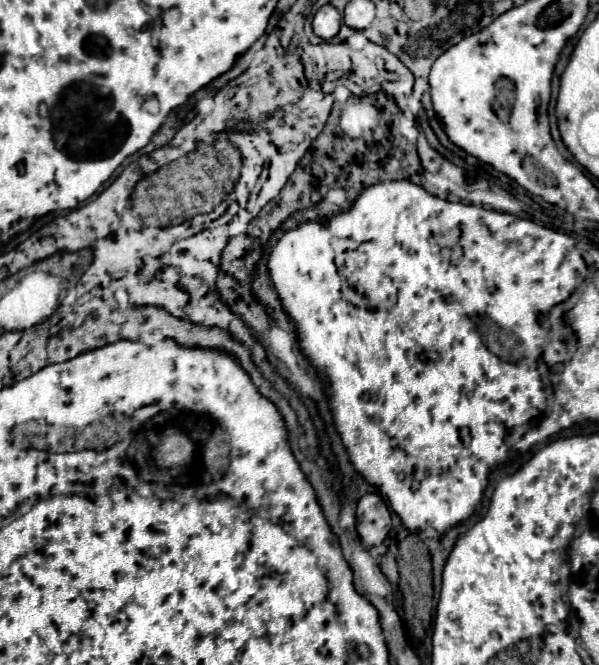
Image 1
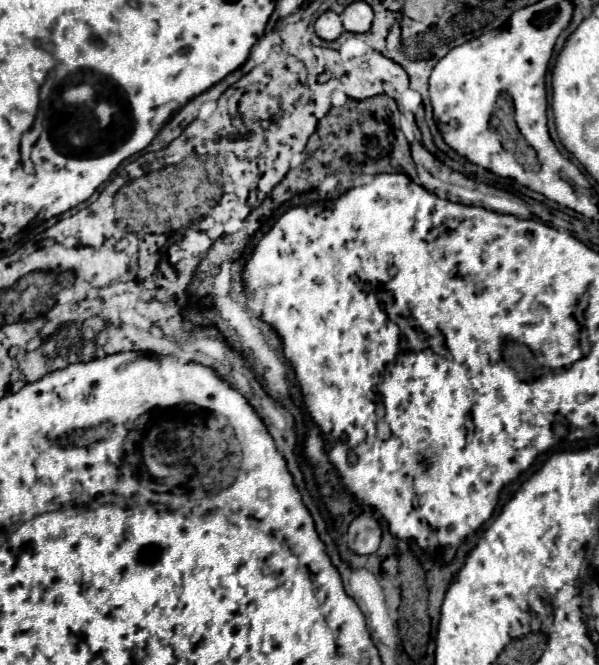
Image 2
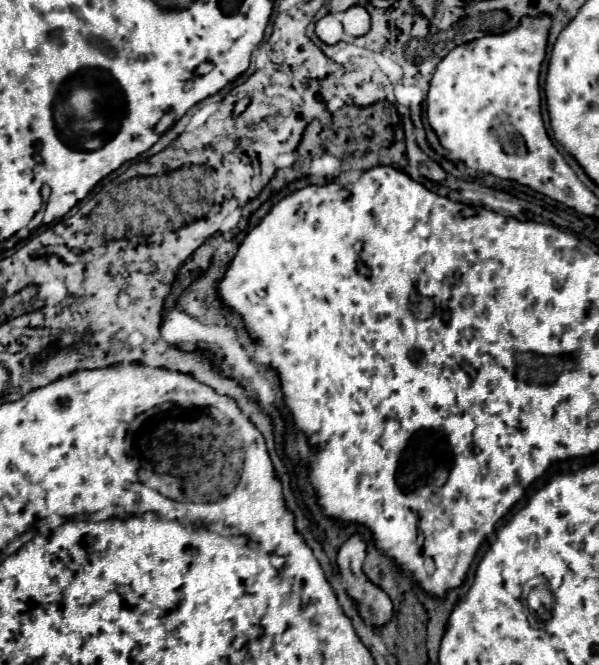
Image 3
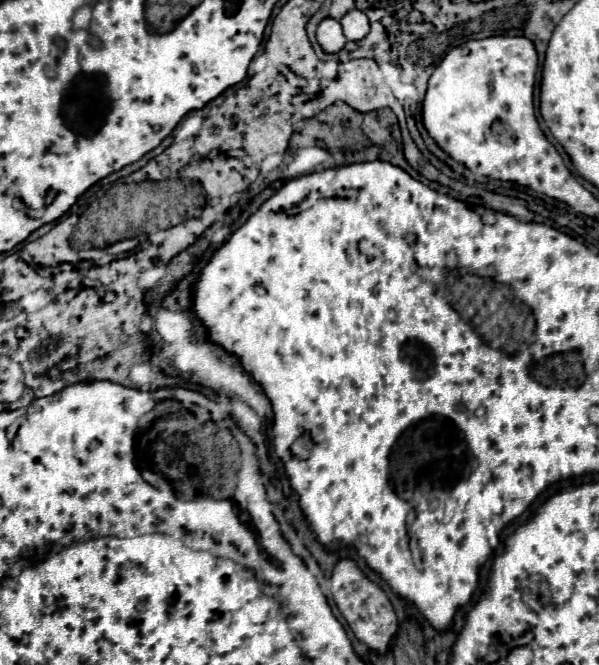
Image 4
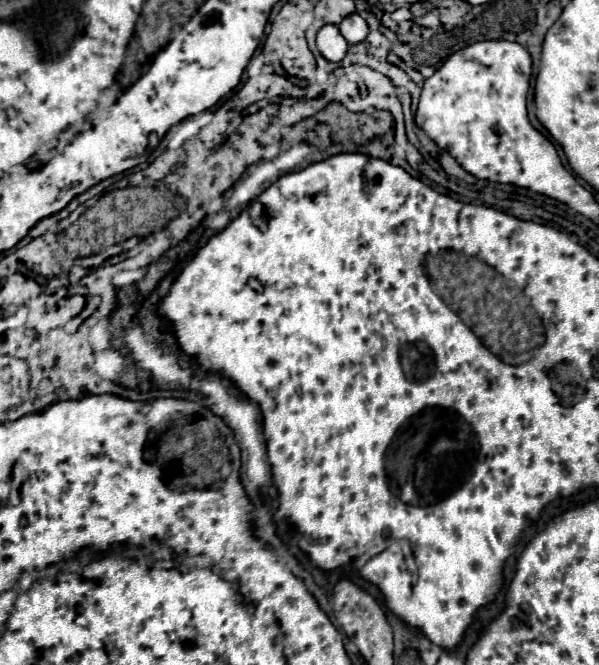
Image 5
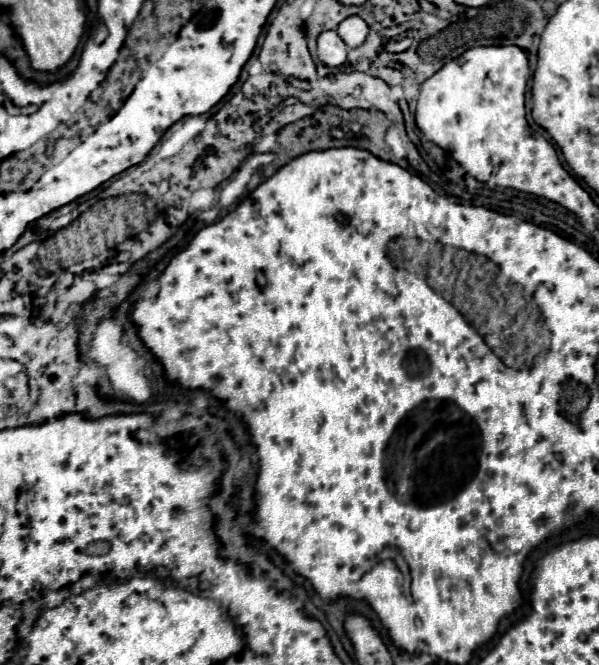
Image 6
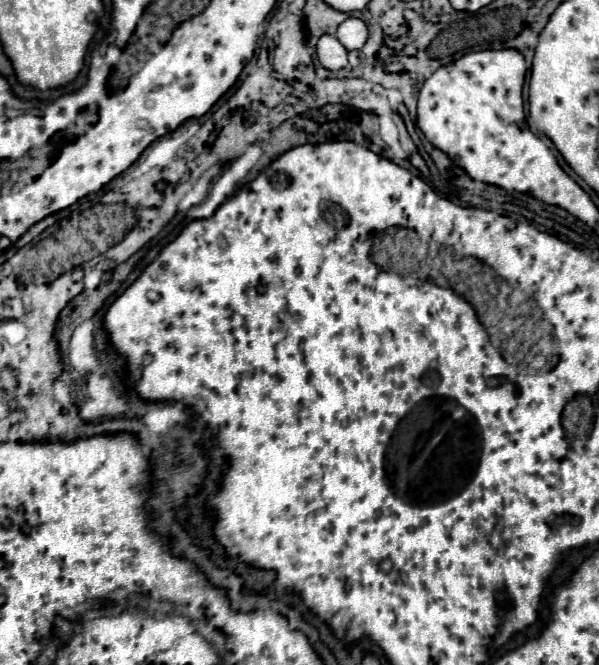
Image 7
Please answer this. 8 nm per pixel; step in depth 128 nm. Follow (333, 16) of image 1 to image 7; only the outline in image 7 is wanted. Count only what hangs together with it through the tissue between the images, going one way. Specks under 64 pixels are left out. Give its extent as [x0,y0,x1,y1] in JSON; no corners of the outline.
[316,36,348,70]

